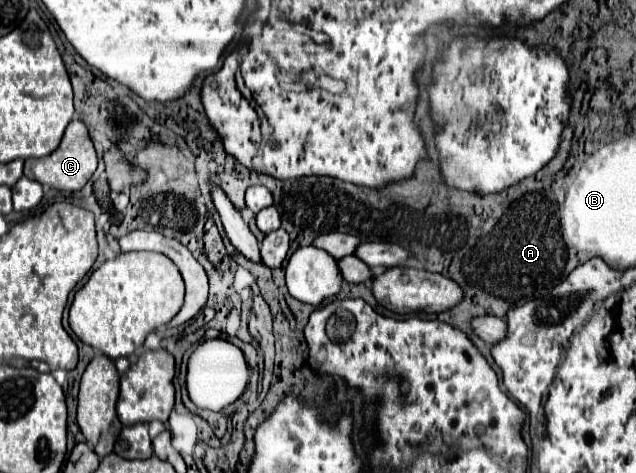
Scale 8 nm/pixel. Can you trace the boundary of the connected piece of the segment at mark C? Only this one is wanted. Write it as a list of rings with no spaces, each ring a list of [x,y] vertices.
[[[72,119],[64,137],[62,137],[62,143],[58,145],[58,149],[52,155],[42,157],[42,159],[26,159],[24,175],[28,179],[34,179],[34,181],[48,185],[52,189],[58,189],[58,191],[78,191],[94,175],[96,163],[98,163],[96,151],[94,151],[92,139],[88,135],[88,127],[80,119]]]

